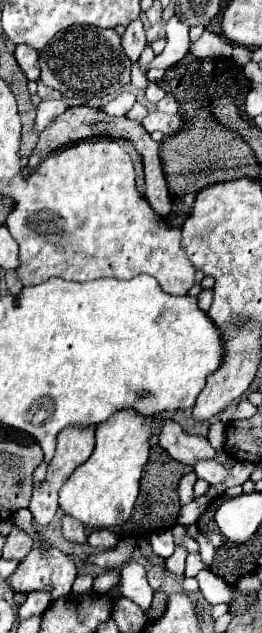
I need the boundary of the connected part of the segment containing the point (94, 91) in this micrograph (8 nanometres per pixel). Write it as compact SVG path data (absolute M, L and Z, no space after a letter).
M70 27L56 33L56 37L40 51L40 81L58 89L72 99L92 99L116 93L130 83L130 59L126 57L120 35L114 29L100 27Z

